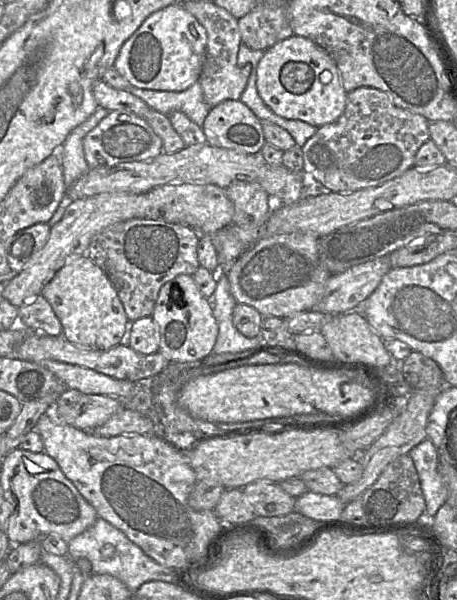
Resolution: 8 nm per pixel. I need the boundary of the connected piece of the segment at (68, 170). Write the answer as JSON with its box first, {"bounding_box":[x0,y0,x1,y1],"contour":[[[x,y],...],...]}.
{"bounding_box":[58,107,109,190],"contour":[[[98,107],[87,120],[70,132],[58,150],[66,190],[89,171],[83,148],[84,138],[109,112],[103,107]]]}

